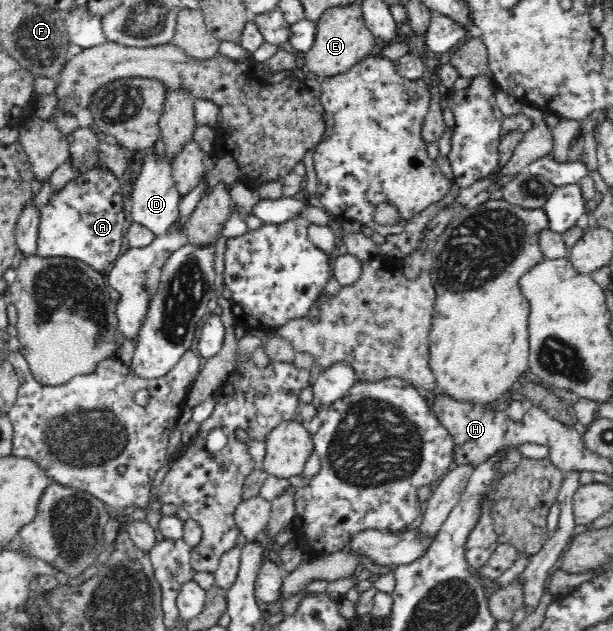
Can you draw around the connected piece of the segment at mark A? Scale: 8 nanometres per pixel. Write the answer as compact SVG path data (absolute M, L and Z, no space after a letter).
M98 166L80 173L66 182L64 187L51 193L48 202L41 207L40 225L37 233L35 253L42 257L74 258L90 265L98 273L107 275L118 259L124 243L124 209L122 208L122 186L120 179L106 166Z

